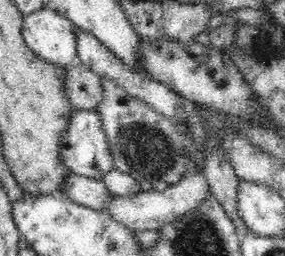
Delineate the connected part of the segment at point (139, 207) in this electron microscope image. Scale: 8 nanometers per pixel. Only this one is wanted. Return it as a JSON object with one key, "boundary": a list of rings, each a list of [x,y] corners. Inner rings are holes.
{"boundary":[[[201,172],[199,174],[189,174],[181,181],[168,187],[160,192],[158,191],[141,191],[135,196],[119,196],[112,194],[109,204],[103,208],[109,215],[115,217],[115,220],[125,225],[132,231],[159,230],[165,224],[171,224],[173,220],[183,218],[187,212],[195,212],[203,202],[211,196],[209,181]]]}

